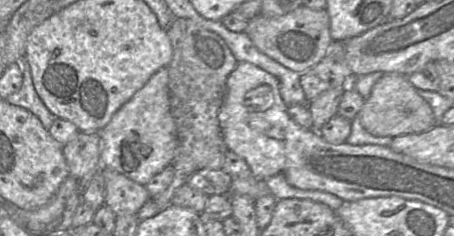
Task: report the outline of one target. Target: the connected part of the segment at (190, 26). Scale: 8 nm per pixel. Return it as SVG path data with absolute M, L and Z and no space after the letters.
M175 18L166 33L172 47L172 59L168 65L170 112L178 138L178 145L170 164L177 174L194 174L202 169L221 169L225 153L229 149L222 136L218 113L224 101L227 79L238 61L221 36L191 19Z

